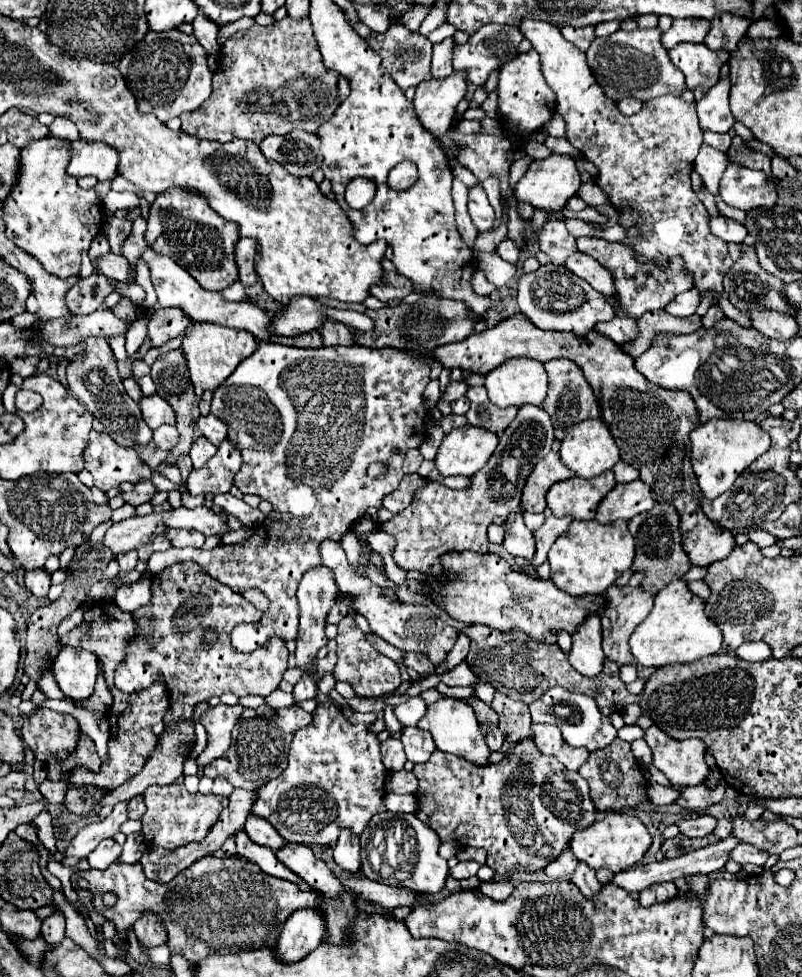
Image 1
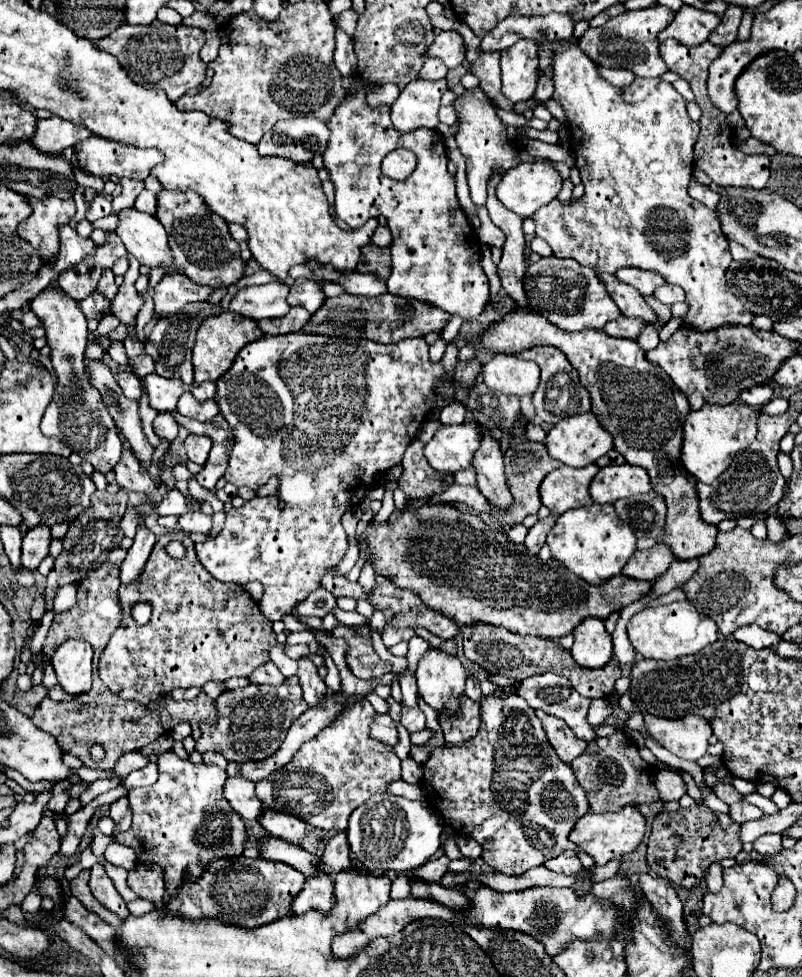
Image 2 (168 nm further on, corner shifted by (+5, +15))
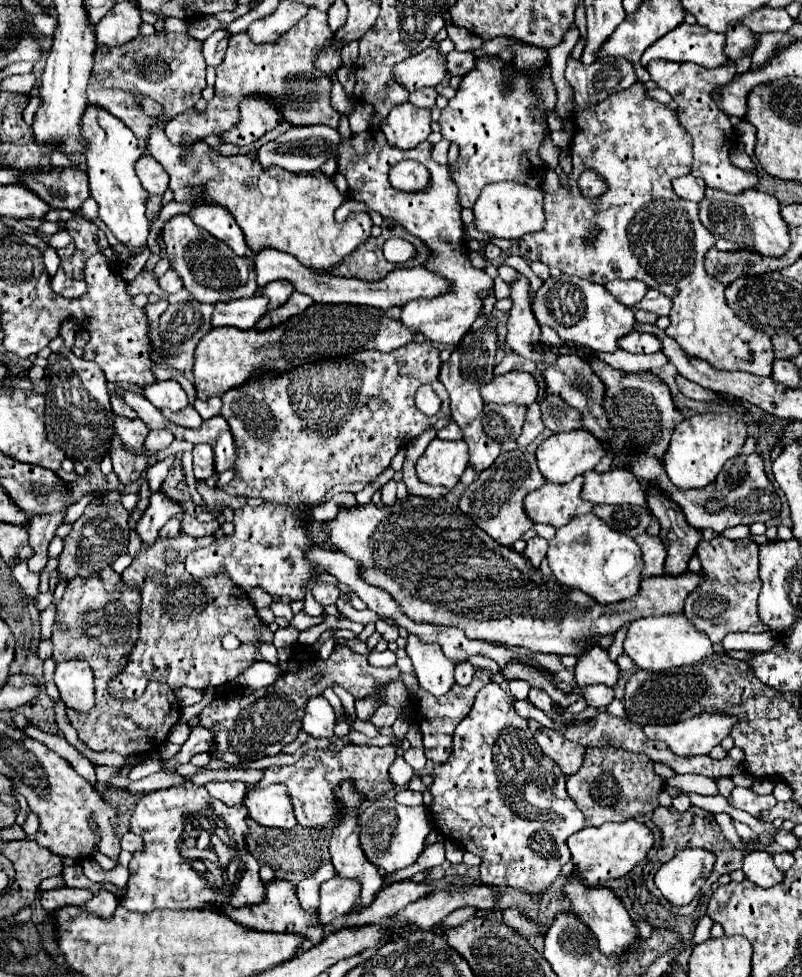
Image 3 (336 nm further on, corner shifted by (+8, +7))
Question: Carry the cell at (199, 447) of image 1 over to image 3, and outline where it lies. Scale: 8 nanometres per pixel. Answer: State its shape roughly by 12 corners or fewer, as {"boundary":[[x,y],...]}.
{"boundary":[[209,444],[193,448],[195,478],[213,476],[213,448]]}

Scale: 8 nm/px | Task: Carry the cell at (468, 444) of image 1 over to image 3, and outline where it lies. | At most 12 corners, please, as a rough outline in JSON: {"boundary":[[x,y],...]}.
{"boundary":[[435,438],[417,478],[455,488],[469,462],[463,440]]}

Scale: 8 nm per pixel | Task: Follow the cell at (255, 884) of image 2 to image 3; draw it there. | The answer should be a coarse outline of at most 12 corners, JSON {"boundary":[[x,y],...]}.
{"boundary":[[267,884],[259,906],[225,908],[253,930],[303,936],[301,952],[325,938],[315,912],[303,912],[295,886]]}

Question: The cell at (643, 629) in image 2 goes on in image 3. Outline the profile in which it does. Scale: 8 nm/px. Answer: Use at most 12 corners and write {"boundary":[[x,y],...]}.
{"boundary":[[685,614],[629,624],[623,652],[661,672],[713,654]]}

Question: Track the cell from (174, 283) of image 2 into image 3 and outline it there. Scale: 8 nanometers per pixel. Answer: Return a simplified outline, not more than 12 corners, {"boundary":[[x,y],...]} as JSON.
{"boundary":[[167,270],[159,278],[159,286],[173,294],[181,290],[177,272]]}

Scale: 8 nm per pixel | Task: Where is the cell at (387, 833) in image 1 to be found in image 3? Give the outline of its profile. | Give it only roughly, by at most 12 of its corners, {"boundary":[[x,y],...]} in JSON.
{"boundary":[[377,798],[361,846],[387,874],[411,866],[433,830],[425,806]]}

